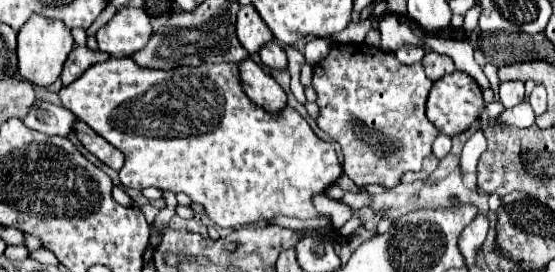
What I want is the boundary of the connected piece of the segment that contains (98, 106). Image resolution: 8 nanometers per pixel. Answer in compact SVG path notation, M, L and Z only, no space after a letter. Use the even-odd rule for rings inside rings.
M111 57L107 63L89 67L89 71L75 83L63 87L59 97L63 107L73 111L75 117L83 119L125 155L125 165L119 171L123 187L157 187L173 193L183 191L193 203L201 203L219 227L235 227L239 223L271 219L275 215L311 219L317 215L311 205L311 195L327 191L327 187L341 175L333 145L321 141L293 108L287 106L274 116L247 99L241 87L239 69L231 63L203 63L199 67L155 71L135 65L131 57Z

